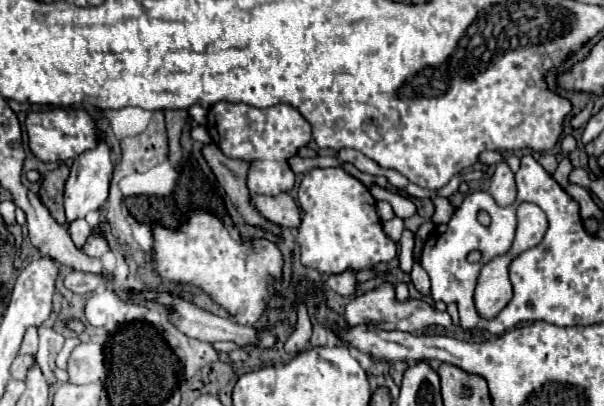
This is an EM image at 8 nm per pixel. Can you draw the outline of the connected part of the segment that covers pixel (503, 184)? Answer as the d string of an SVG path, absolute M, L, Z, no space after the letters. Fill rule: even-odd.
M502 161L492 177L492 185L490 185L490 195L494 197L494 201L500 207L512 205L516 199L516 181L514 181L514 173L510 171L510 167Z

